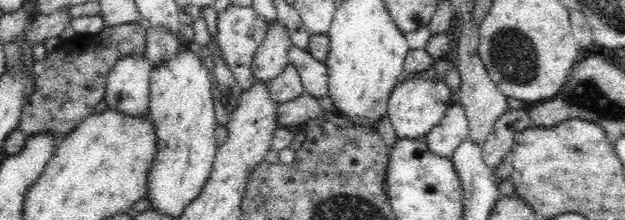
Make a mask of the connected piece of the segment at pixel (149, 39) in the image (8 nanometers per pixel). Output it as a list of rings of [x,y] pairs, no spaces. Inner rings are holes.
[[[151,25],[146,29],[146,44],[144,47],[147,60],[151,66],[158,66],[160,61],[165,61],[174,56],[180,48],[177,36],[171,30],[163,26]]]

